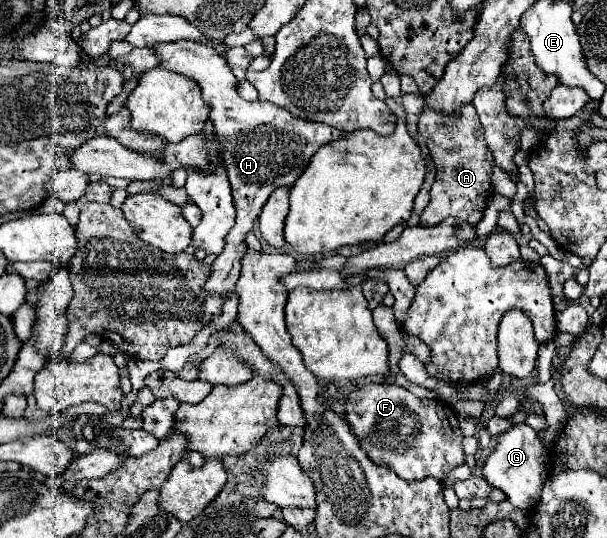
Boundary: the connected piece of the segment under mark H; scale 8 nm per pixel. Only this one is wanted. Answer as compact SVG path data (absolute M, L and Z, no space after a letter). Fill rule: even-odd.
M178 40L178 42L152 46L152 50L160 54L162 68L194 78L200 84L202 98L212 106L210 120L214 122L218 134L224 136L222 148L224 148L226 172L232 186L232 198L236 206L236 224L226 236L224 252L212 264L210 276L204 284L204 292L228 298L234 292L234 284L240 274L240 258L244 256L246 250L244 238L252 230L252 224L262 212L262 206L266 204L268 196L280 186L294 184L320 146L334 142L338 138L346 138L348 132L310 120L304 122L302 118L290 116L288 110L272 102L242 100L236 90L238 80L228 68L226 58L216 54L212 46L204 46L200 42L190 42L190 40Z

